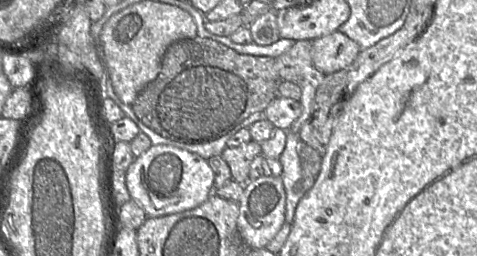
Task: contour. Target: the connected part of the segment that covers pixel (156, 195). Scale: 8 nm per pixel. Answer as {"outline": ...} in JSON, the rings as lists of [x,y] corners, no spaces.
{"outline":[[[152,145],[135,158],[126,171],[130,196],[148,217],[161,217],[194,209],[215,191],[215,175],[208,160],[196,153],[168,145]]]}

